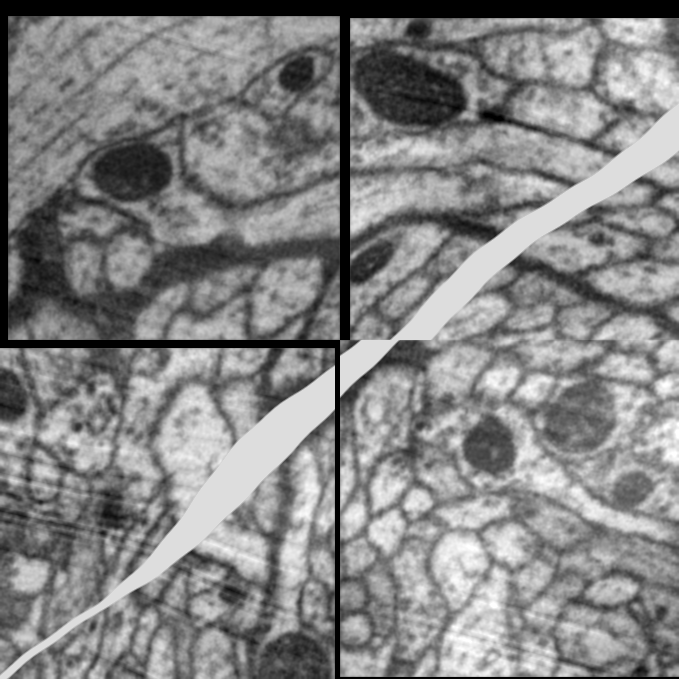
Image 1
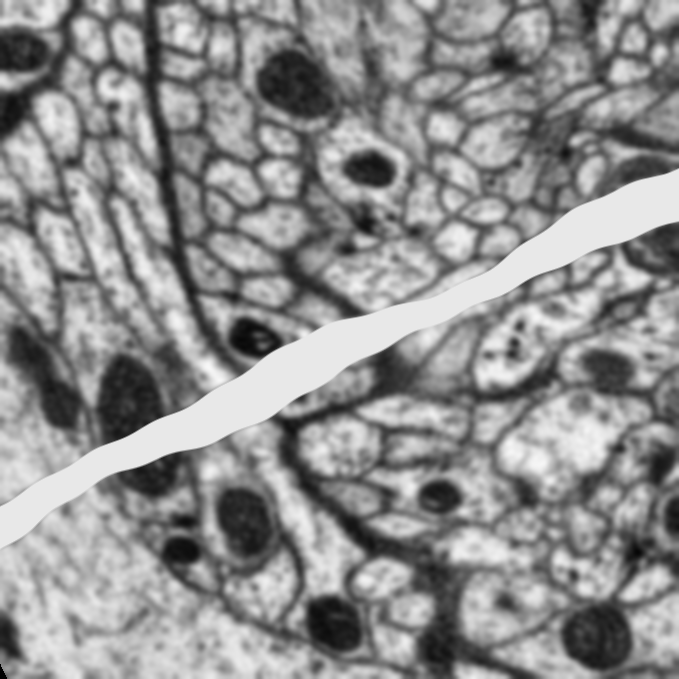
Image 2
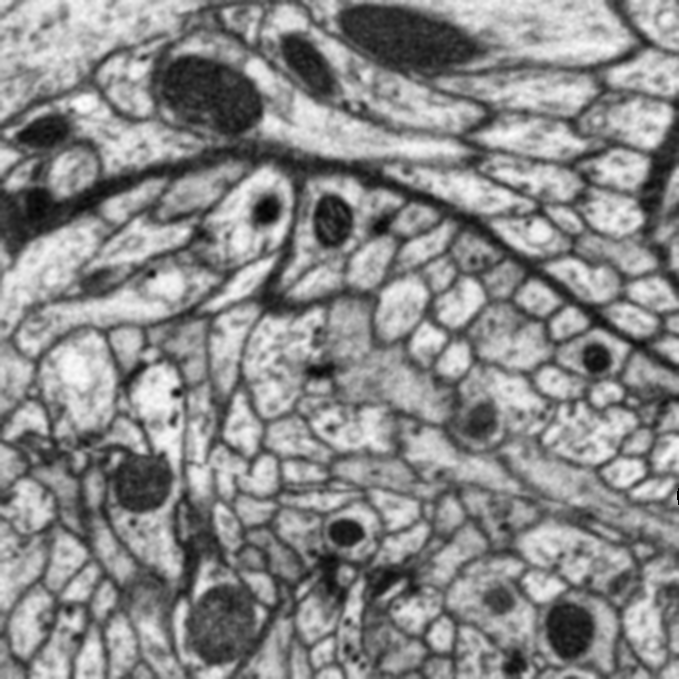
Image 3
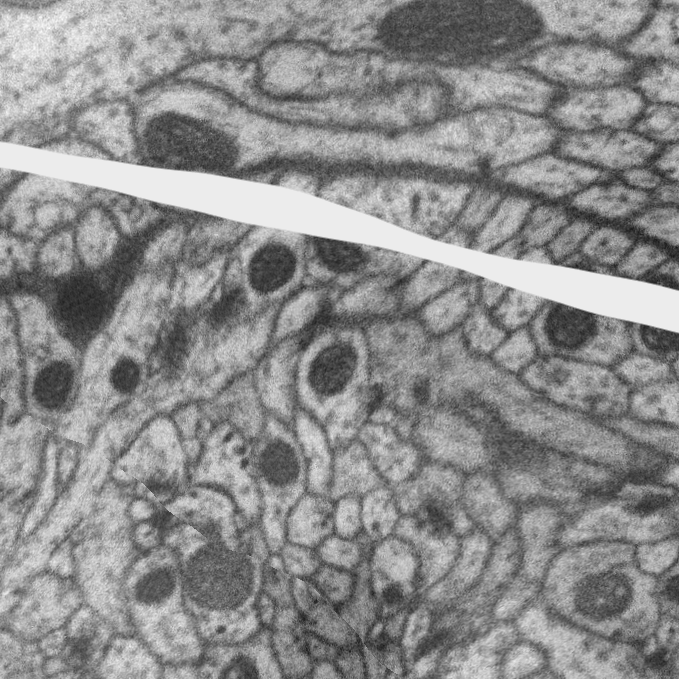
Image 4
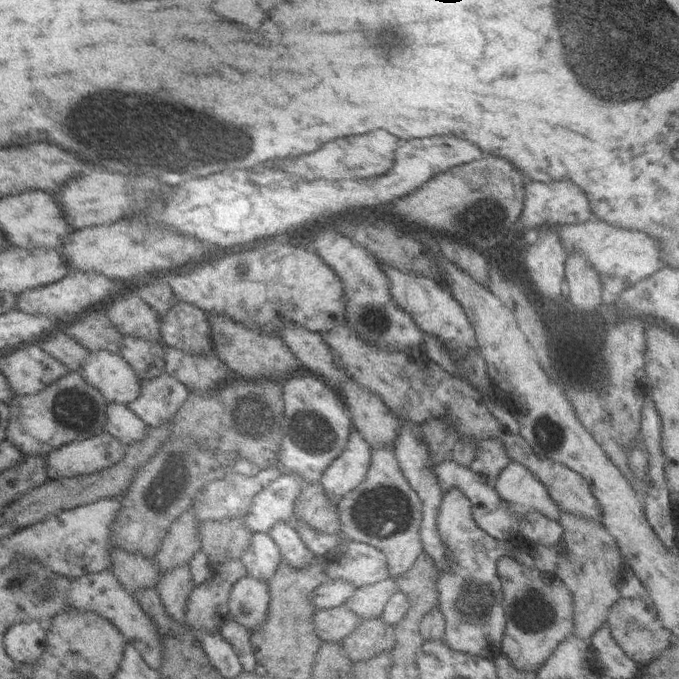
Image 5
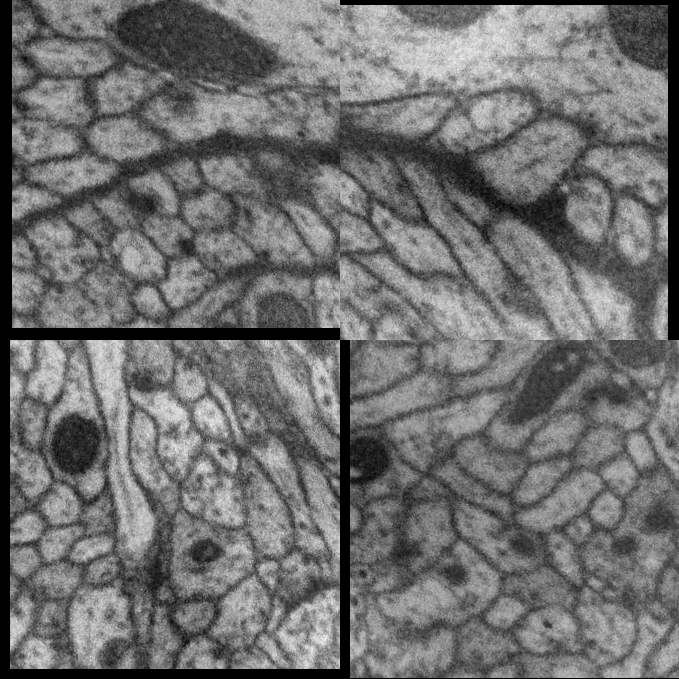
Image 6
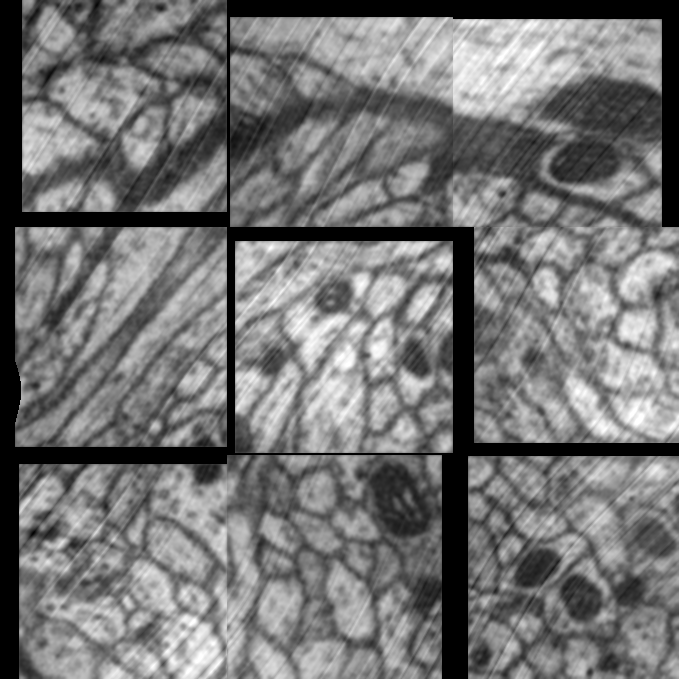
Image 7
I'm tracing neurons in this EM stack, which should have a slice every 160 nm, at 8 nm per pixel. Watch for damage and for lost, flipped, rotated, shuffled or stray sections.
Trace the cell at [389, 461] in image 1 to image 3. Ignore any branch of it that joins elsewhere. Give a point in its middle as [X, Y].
[241, 430]

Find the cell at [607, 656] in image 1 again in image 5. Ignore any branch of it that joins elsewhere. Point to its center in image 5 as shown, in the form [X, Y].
[83, 654]

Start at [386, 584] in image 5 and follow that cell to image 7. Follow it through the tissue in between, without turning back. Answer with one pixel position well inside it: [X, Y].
[318, 534]

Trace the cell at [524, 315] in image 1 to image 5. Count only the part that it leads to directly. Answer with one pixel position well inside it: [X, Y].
[147, 361]

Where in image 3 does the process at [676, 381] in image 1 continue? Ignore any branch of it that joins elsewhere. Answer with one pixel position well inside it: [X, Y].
[601, 394]

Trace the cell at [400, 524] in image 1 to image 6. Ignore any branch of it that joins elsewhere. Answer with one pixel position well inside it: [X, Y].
[636, 446]

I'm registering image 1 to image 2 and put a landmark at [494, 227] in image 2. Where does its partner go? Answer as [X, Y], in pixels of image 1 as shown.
[368, 512]

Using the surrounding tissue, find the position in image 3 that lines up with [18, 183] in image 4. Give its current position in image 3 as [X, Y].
[15, 93]

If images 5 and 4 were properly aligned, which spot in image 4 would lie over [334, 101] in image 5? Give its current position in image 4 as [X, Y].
[307, 7]

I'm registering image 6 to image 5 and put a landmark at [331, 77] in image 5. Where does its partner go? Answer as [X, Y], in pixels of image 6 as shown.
[383, 29]

